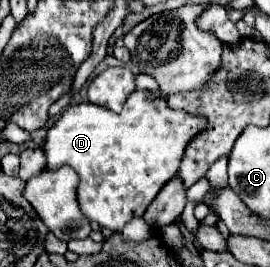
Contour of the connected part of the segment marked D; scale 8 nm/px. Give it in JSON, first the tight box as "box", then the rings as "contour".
{"box":[44,91,208,231],"contour":[[[136,91],[132,97],[126,99],[124,109],[120,115],[100,109],[92,103],[80,103],[70,109],[66,109],[58,121],[48,129],[48,135],[44,139],[44,153],[48,157],[48,169],[60,169],[62,165],[72,167],[80,175],[78,185],[78,203],[82,213],[96,221],[100,227],[120,231],[124,223],[128,223],[134,217],[142,217],[152,199],[158,195],[158,191],[178,175],[180,161],[184,157],[184,151],[188,143],[206,129],[208,121],[202,115],[190,115],[180,109],[170,109],[164,95]]]}

